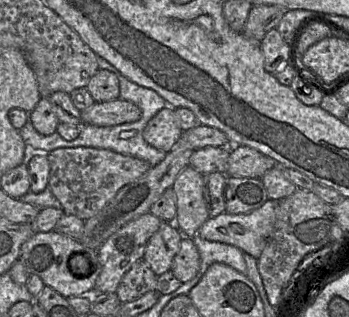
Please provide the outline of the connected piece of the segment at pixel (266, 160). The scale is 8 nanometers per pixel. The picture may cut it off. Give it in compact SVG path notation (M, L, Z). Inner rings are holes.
M231 146L227 163L228 177L259 178L277 163L270 157L247 146Z

